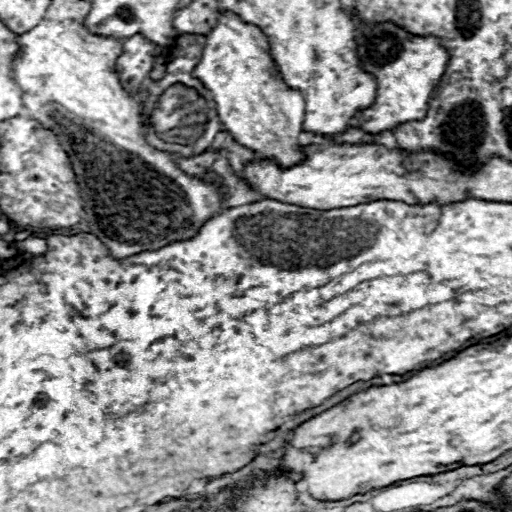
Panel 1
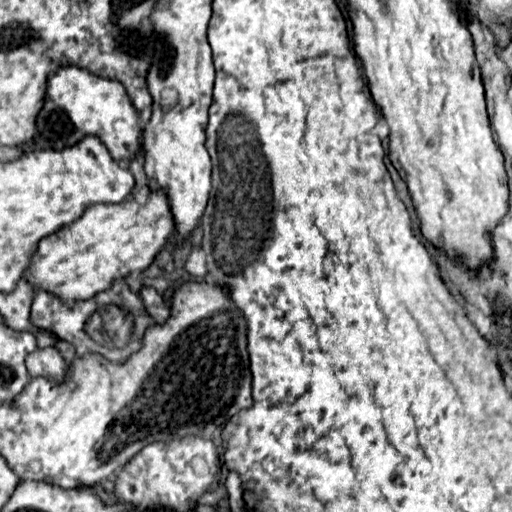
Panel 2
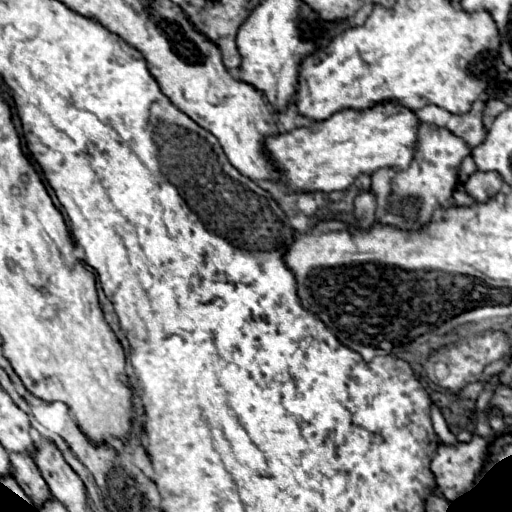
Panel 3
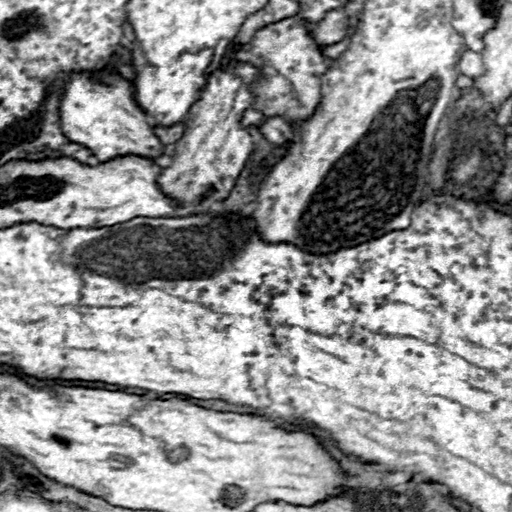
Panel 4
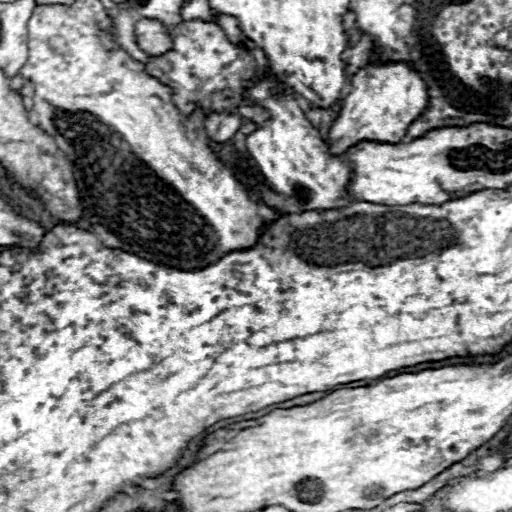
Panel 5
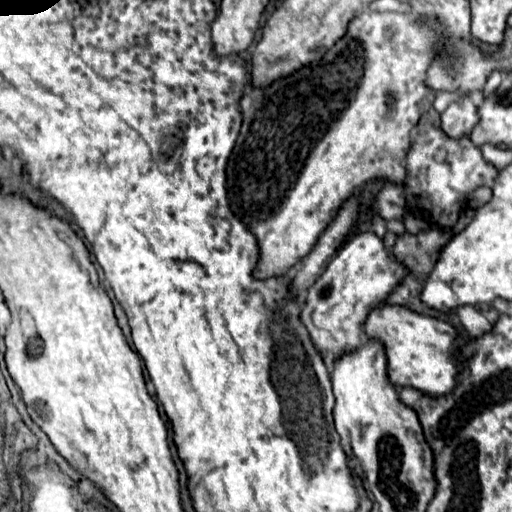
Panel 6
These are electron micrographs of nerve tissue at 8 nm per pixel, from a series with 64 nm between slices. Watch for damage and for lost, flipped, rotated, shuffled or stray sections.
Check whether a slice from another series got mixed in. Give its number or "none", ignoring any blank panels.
none

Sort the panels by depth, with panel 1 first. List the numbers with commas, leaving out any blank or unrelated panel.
1, 2, 3, 4, 5, 6

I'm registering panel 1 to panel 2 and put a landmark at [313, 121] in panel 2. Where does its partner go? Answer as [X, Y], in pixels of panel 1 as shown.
[393, 308]

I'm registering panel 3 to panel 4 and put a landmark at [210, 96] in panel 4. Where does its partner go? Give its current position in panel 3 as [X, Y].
[356, 124]

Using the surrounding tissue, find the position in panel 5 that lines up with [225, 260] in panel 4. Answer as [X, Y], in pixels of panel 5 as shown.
[286, 256]

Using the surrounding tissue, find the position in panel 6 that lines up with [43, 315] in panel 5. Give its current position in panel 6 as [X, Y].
[162, 56]

